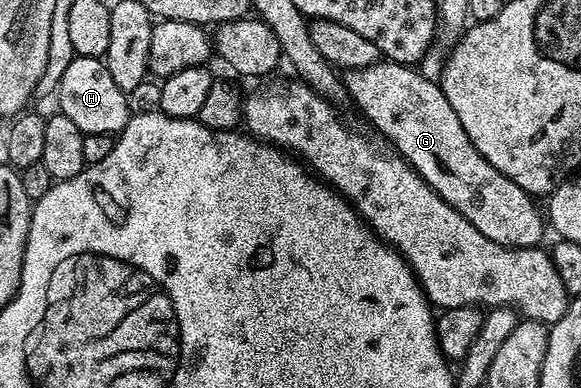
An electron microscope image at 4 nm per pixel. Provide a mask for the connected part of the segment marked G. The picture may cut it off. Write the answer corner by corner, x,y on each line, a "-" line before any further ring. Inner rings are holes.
381,60
373,66
366,68
358,68
357,70
349,70
343,75
344,87
347,90
347,97
356,101
356,106
372,121
372,126
384,138
389,138
393,142
395,153
399,154
404,161
410,163
418,173
424,177
426,184
430,184
434,190
438,192
438,196
442,196
442,200
446,204
450,204
450,208
454,208
466,220
470,220
470,224
474,224
474,228
478,228
478,232
482,232
482,236
486,236
490,240
494,240
499,246
511,246
513,248
536,248
541,245
540,242
544,238
544,226
546,230
546,222
536,211
533,195
528,194
522,188
518,188
518,184
514,184
514,180
510,180
502,172
498,172
498,168
494,168
487,160
478,152
478,148
474,148
474,144
470,140
470,136
466,136
466,128
462,128
462,120
458,120
458,112
454,112
454,108
450,108
450,100
446,100
444,91
440,89
439,81
427,78
424,74
419,74
416,68
402,62
389,62

